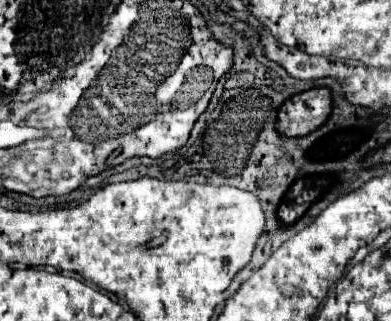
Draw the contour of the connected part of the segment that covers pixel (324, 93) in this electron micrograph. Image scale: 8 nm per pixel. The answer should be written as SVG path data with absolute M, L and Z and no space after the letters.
M311 88L291 96L283 108L279 108L279 132L285 136L305 136L323 126L331 116L331 90Z

